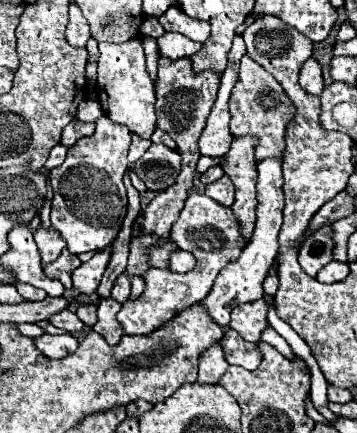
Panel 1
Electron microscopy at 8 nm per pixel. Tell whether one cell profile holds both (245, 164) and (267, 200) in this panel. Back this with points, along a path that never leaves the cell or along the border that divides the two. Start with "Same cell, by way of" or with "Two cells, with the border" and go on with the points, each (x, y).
Two cells, with the border (246, 244), (250, 241), (250, 238), (252, 237), (257, 218), (257, 163)

